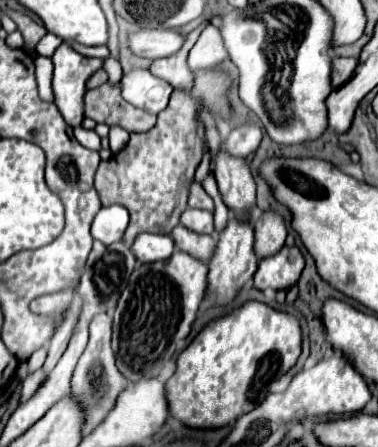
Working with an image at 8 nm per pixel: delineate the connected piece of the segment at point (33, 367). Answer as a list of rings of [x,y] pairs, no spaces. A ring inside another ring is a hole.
[[[38,348],[30,358],[28,358],[28,374],[36,372],[46,360],[46,348]]]

